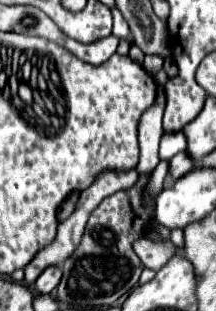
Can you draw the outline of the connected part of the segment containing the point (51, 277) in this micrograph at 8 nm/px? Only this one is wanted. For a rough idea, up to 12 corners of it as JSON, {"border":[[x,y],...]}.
{"border":[[55,265],[37,277],[35,291],[51,293],[61,281],[61,269]]}

